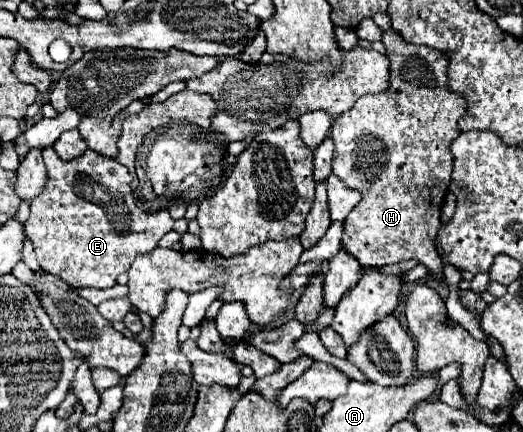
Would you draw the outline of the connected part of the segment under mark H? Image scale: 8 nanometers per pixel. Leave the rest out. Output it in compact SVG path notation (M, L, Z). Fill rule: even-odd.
M394 30L384 32L384 46L386 46L386 56L390 60L390 90L386 90L386 94L368 94L358 98L358 102L354 104L352 110L348 110L346 114L338 116L332 124L332 142L334 142L334 160L332 160L332 174L336 174L348 188L354 188L362 194L362 200L354 206L354 210L348 214L346 222L344 222L344 234L340 240L340 248L344 252L348 252L350 256L354 256L360 266L384 266L384 264L394 264L394 262L402 262L402 260L418 260L420 264L424 264L428 270L438 270L438 254L434 254L434 246L430 246L430 242L434 242L434 234L438 232L440 226L440 216L442 216L442 206L444 206L444 198L448 192L448 184L450 184L450 174L452 174L452 154L450 154L450 142L460 134L458 130L458 118L462 118L464 114L464 102L462 98L458 98L456 94L450 94L450 90L446 88L446 56L438 54L436 50L430 50L428 46L410 46L406 42L400 42L398 34L394 34Z

